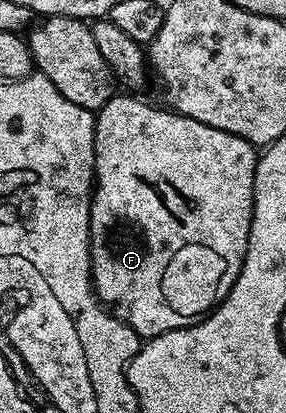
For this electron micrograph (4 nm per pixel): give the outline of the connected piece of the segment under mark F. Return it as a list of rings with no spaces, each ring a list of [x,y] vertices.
[[[116,94],[112,96],[110,102],[99,109],[95,118],[95,179],[93,181],[93,191],[91,193],[91,278],[95,295],[99,297],[99,303],[119,320],[124,320],[128,326],[138,334],[140,338],[150,338],[160,336],[169,330],[178,328],[188,328],[190,324],[197,324],[204,316],[212,310],[218,308],[219,303],[227,297],[229,290],[234,286],[235,280],[239,276],[239,271],[243,265],[243,259],[247,253],[247,243],[251,233],[251,215],[255,209],[255,165],[257,163],[257,148],[245,138],[237,138],[225,130],[217,130],[213,126],[205,126],[205,122],[197,122],[193,118],[185,118],[179,112],[173,112],[166,107],[154,108],[151,104],[146,104],[143,100],[138,100],[135,94]]]

